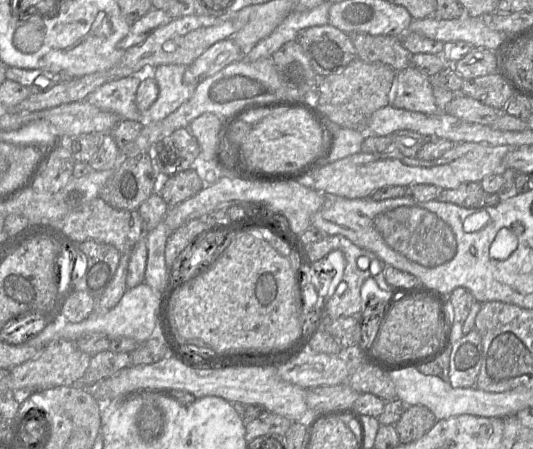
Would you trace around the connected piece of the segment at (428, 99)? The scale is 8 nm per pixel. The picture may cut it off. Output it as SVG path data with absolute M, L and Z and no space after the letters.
M413 66L398 71L391 105L424 114L437 113L431 79Z

